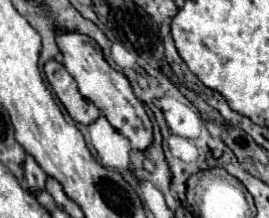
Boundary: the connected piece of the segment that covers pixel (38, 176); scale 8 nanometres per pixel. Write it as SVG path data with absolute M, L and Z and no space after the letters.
M26 155L24 173L26 173L26 187L28 187L28 191L40 191L40 189L44 189L46 173L44 173L44 169L36 163L36 159L34 159L32 155Z

